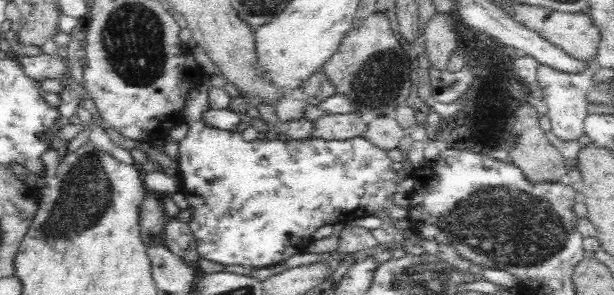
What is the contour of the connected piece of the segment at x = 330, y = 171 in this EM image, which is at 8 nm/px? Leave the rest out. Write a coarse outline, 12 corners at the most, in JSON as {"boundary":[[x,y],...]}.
{"boundary":[[187,91],[176,174],[201,259],[249,270],[393,205],[387,152],[244,140]]}

